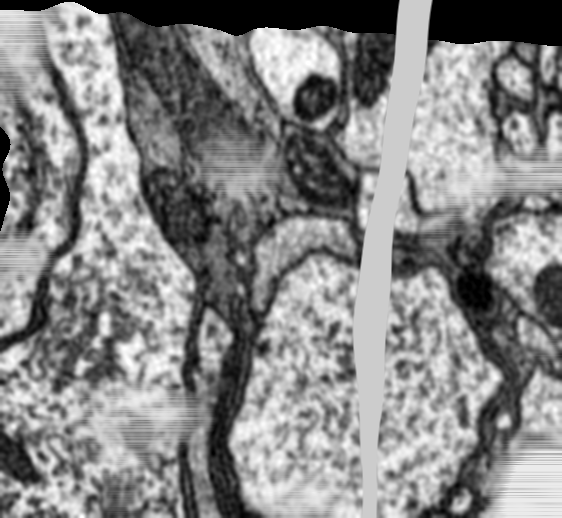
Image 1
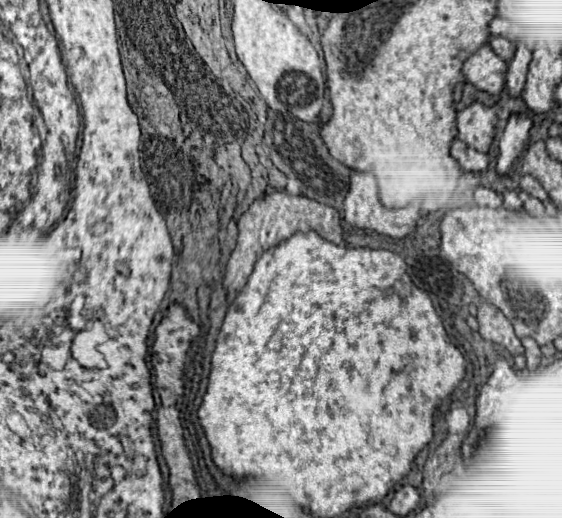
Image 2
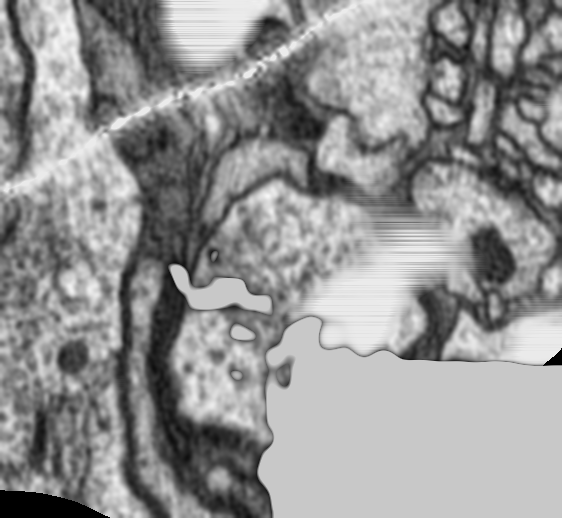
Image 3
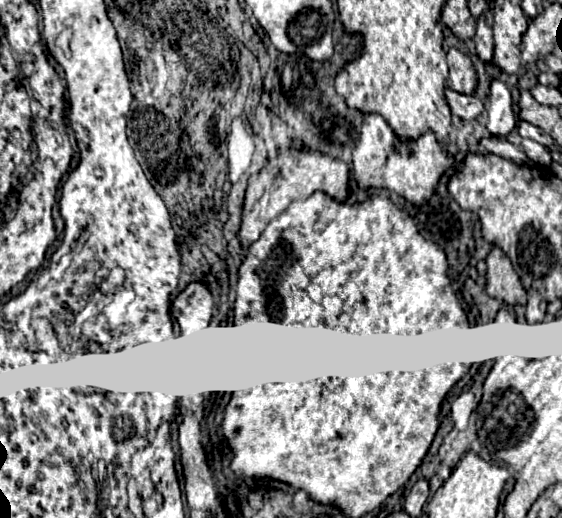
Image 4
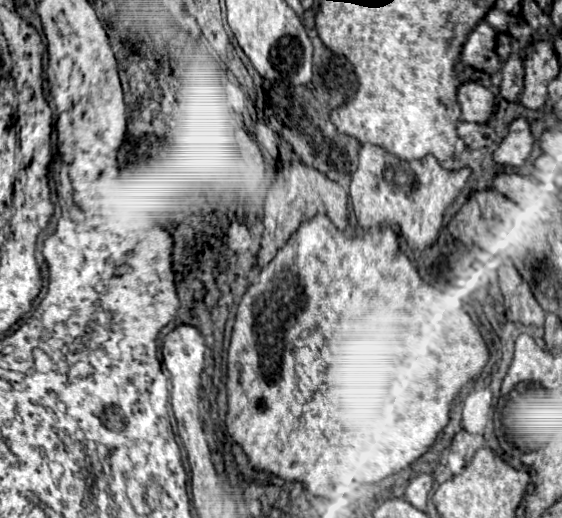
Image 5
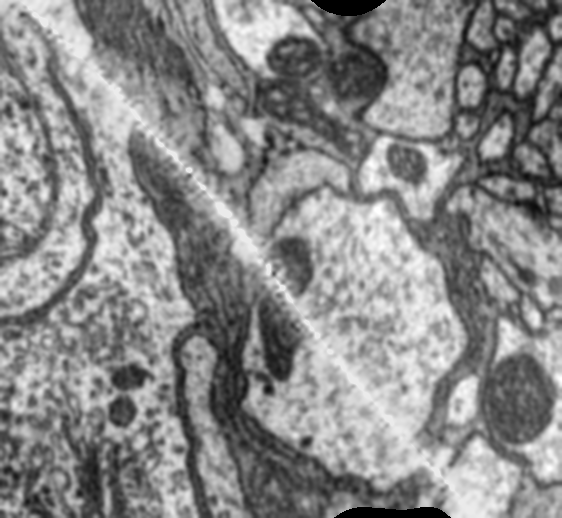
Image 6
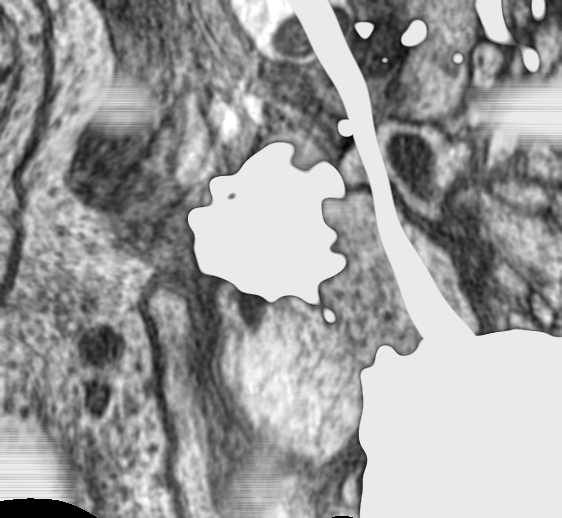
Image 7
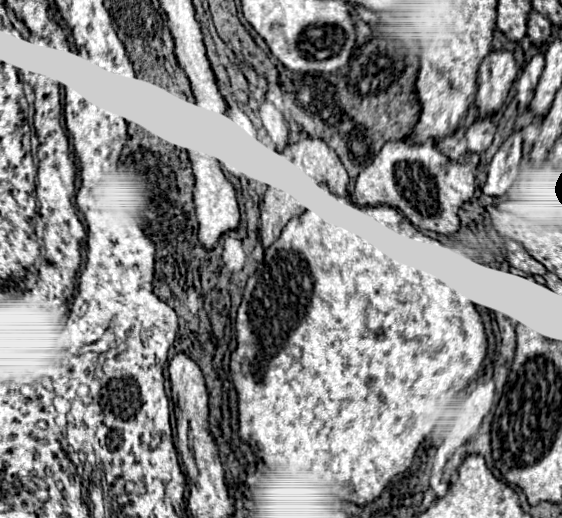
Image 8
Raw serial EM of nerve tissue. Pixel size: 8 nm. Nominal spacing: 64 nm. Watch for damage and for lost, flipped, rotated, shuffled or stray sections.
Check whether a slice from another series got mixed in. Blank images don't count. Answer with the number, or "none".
none

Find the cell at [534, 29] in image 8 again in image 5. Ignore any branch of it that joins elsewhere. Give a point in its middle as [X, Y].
[508, 47]

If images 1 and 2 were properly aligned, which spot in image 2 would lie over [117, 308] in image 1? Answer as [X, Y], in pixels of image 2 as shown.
[87, 293]

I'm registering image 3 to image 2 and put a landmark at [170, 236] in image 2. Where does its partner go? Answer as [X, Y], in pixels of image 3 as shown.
[142, 183]

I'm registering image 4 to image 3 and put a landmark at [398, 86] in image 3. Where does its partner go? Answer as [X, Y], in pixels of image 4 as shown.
[416, 81]

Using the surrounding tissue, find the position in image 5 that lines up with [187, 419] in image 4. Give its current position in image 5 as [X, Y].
[183, 411]

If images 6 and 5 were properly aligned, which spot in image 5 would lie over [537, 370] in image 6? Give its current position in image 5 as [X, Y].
[553, 386]

